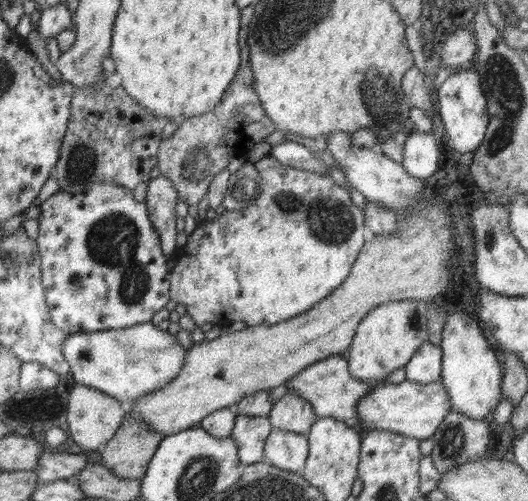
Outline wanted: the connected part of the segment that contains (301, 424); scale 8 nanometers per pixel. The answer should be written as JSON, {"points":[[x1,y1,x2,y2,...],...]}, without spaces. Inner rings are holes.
{"points":[[286,391,285,395,272,405,268,418,272,429,307,436,317,421,317,416,309,402,291,391]]}

